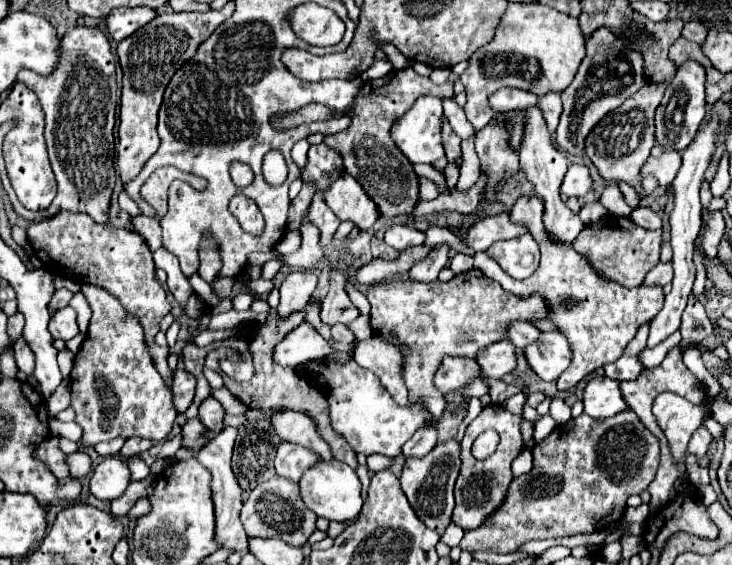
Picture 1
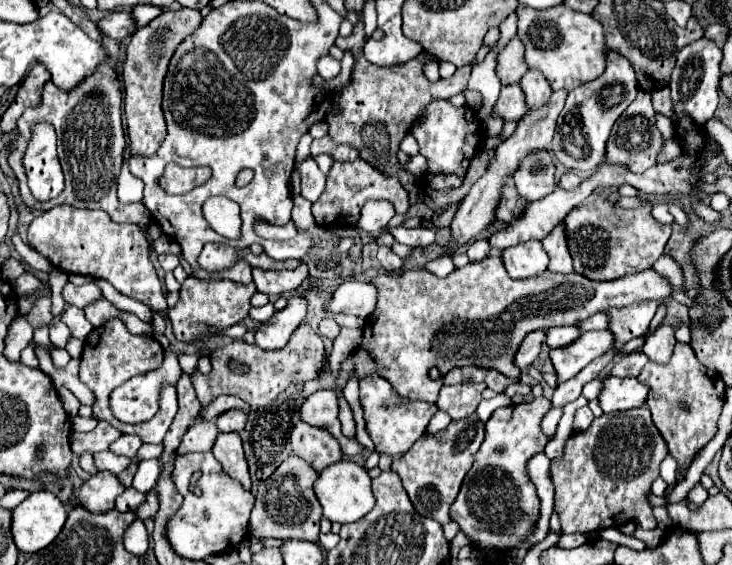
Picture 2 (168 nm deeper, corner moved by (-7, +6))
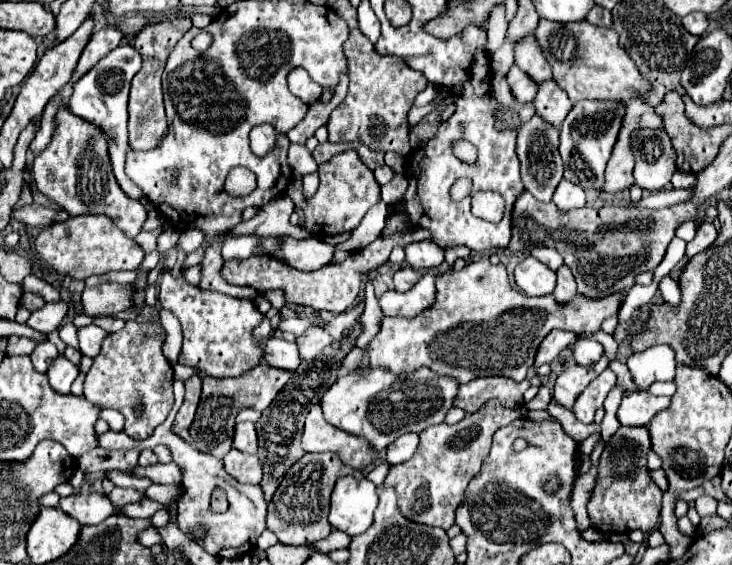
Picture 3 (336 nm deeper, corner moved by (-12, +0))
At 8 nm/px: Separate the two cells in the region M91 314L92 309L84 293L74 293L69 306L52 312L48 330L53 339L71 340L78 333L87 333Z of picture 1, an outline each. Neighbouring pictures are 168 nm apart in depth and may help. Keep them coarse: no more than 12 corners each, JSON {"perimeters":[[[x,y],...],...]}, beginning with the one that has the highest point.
{"perimeters":[[[74,293],[69,306],[77,313],[79,333],[87,333],[92,309],[84,293]],[[70,306],[52,312],[53,339],[71,340],[79,333],[77,313]]]}

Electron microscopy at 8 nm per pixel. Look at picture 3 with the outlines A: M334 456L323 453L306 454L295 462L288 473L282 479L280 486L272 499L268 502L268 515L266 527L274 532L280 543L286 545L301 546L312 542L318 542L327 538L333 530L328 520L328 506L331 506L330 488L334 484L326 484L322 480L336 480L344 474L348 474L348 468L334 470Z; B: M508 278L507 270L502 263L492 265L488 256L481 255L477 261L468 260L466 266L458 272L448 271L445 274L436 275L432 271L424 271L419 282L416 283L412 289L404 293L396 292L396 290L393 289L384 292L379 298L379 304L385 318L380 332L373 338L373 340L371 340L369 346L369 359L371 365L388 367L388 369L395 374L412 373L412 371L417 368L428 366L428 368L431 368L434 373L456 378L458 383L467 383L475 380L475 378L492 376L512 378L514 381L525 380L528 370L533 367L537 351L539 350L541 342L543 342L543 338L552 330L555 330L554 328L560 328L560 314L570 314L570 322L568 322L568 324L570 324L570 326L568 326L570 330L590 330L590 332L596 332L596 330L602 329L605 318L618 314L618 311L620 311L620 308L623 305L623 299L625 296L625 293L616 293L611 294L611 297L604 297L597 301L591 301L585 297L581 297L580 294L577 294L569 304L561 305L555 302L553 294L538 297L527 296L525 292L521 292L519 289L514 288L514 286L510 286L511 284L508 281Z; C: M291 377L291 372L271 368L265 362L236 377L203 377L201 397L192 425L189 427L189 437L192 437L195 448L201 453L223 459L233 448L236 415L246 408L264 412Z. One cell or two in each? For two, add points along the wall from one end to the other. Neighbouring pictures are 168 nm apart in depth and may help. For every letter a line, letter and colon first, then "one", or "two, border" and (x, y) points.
A: one
B: two, border (438, 275), (434, 279), (435, 299), (427, 309), (411, 317), (385, 317)
C: one

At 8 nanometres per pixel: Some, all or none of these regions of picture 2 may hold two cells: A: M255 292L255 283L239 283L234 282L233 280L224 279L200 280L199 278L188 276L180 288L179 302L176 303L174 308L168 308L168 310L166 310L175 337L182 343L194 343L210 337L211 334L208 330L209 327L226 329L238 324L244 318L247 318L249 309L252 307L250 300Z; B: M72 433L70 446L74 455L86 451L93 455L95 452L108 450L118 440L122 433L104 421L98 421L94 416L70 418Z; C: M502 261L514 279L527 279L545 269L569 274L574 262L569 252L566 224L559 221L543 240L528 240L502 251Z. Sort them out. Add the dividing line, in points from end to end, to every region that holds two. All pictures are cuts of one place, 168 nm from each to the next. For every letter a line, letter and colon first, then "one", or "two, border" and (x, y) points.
A: one
B: two, border (98, 421), (89, 431), (72, 431)
C: two, border (542, 241), (542, 247), (549, 260), (547, 262), (548, 268)

